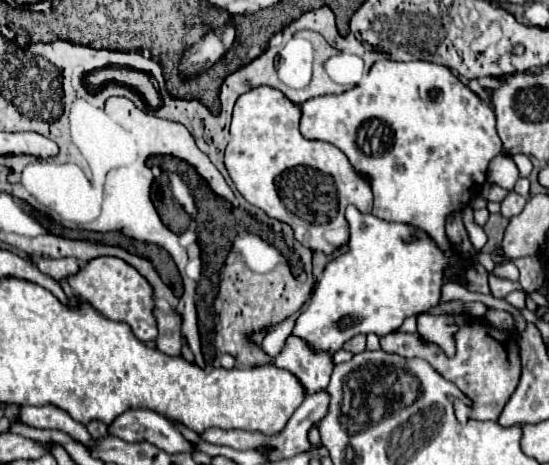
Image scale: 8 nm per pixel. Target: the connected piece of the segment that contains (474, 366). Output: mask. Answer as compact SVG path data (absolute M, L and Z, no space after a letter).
M476 320L458 330L454 358L446 358L440 352L440 348L424 344L416 334L402 334L402 332L386 334L386 336L382 336L380 344L382 344L382 350L386 350L386 352L394 352L394 354L400 354L406 358L420 356L420 358L428 360L434 366L434 370L438 370L438 374L442 374L446 380L454 382L474 402L474 406L468 408L460 400L454 400L456 418L460 422L466 422L468 418L498 420L504 404L508 402L508 398L512 396L512 392L516 390L518 380L520 380L518 344L514 342L514 338L508 342L508 332L500 332L486 322Z

